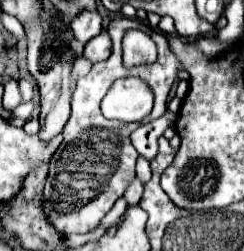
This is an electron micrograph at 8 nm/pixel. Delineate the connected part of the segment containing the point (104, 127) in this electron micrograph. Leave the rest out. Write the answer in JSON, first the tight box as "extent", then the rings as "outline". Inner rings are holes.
{"extent":[43,17,181,235],"outline":[[[117,17],[107,25],[107,33],[113,41],[111,57],[103,63],[95,63],[91,71],[77,81],[75,95],[71,97],[71,117],[63,129],[63,143],[61,149],[57,149],[49,161],[49,175],[43,191],[43,211],[45,201],[53,203],[53,211],[45,211],[49,223],[63,235],[71,233],[87,233],[99,225],[103,215],[113,207],[113,203],[125,193],[129,183],[135,177],[135,163],[137,163],[137,151],[133,151],[129,135],[137,129],[137,123],[123,123],[123,121],[109,121],[101,113],[101,99],[111,87],[115,79],[137,75],[145,79],[151,89],[155,91],[155,109],[147,117],[147,121],[153,121],[161,117],[167,109],[167,95],[171,91],[171,85],[175,81],[175,73],[181,69],[179,59],[169,49],[167,38],[161,32],[151,29],[139,19],[127,19]],[[127,29],[141,29],[147,33],[157,46],[158,57],[153,65],[143,67],[123,67],[121,63],[121,37]]]}

